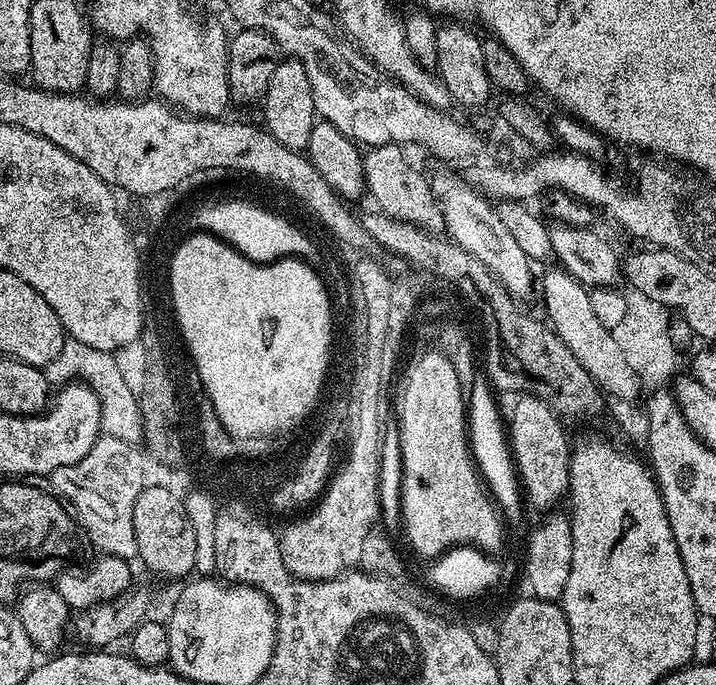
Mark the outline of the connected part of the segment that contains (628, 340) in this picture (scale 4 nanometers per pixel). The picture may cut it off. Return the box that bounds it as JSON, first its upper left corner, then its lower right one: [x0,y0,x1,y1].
[612,291,676,388]

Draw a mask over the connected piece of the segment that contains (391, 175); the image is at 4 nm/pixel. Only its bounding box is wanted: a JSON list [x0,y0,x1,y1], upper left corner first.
[363,143,444,233]

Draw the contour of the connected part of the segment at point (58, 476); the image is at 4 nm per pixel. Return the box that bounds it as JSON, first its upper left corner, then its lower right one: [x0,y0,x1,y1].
[50,434,146,562]

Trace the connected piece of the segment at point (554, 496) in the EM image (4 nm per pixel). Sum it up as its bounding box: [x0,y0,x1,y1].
[506,394,570,508]

